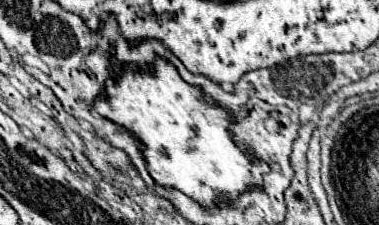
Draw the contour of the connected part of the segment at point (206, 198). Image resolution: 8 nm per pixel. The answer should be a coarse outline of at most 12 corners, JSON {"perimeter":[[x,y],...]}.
{"perimeter":[[127,70],[95,110],[137,134],[157,184],[203,206],[269,172],[177,70]]}

